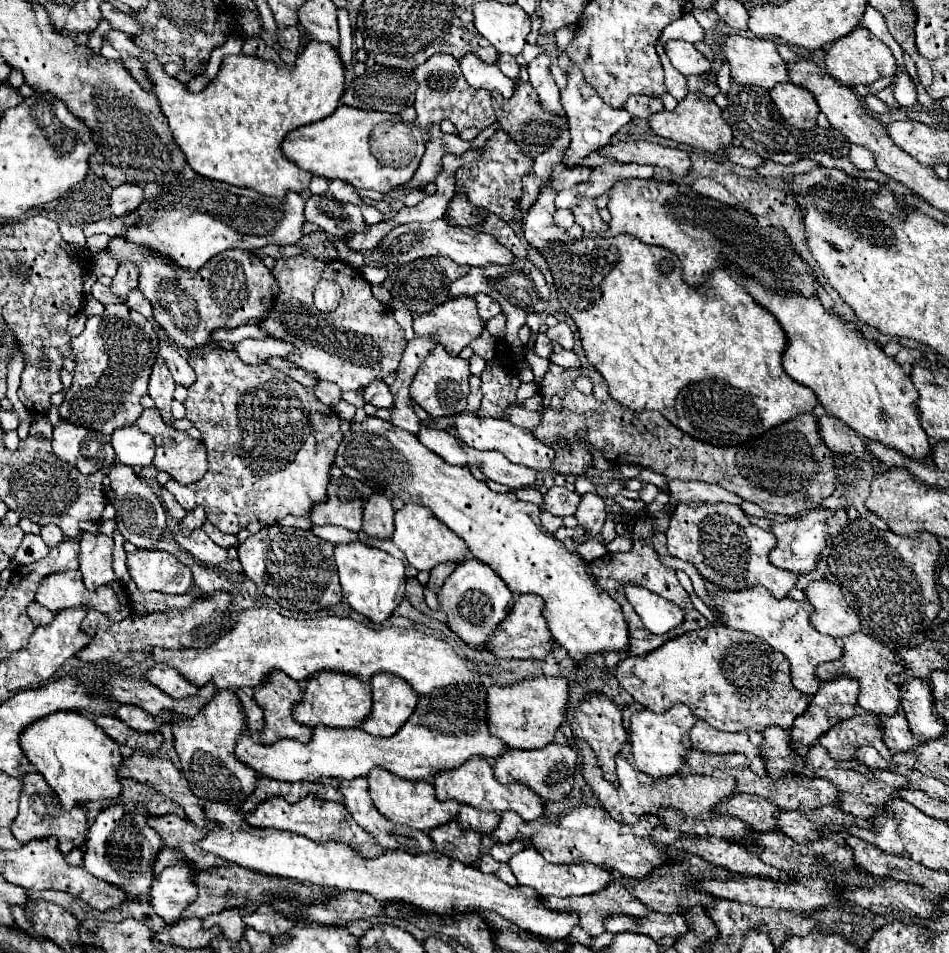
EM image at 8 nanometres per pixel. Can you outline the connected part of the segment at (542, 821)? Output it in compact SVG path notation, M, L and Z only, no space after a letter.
M579 806L565 816L541 816L533 822L525 822L517 812L505 812L501 816L499 828L495 828L489 838L501 844L509 844L513 840L527 840L527 844L539 850L547 862L591 862L605 868L613 868L627 878L645 878L653 872L653 868L665 864L667 860L663 848L655 846L655 842L649 838L651 828L655 828L657 824L661 824L657 816L643 816L639 824L619 824L607 814L605 808L599 806Z

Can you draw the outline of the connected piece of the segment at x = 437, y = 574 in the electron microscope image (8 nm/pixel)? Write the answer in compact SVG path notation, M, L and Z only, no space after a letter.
M443 562L443 564L437 564L433 570L431 570L431 578L427 582L427 586L431 590L439 590L443 586L443 580L457 568L457 562Z

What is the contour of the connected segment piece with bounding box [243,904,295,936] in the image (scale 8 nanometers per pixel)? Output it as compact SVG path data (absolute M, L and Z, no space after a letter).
M267 904L265 906L259 906L253 914L243 916L243 922L247 926L255 928L257 932L265 932L269 936L285 934L285 932L289 932L295 926L295 922L291 918L287 918L287 916L283 916L279 912L271 912L267 908Z

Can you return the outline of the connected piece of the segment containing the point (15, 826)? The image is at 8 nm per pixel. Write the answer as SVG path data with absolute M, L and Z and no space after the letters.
M31 772L23 776L23 790L21 790L21 802L19 802L19 814L11 824L13 836L27 844L29 840L39 840L39 838L49 838L57 836L59 838L59 850L63 854L71 852L73 848L83 846L87 838L87 810L83 806L75 806L73 810L65 810L63 804L59 804L59 798L55 792L47 786L45 778L39 772Z

